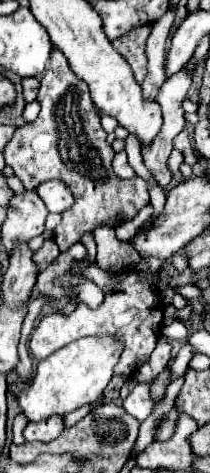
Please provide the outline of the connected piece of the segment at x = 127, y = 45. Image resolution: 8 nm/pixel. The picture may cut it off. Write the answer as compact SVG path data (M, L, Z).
M144 23L142 27L136 27L134 31L128 31L126 35L112 41L112 47L130 63L132 73L138 83L146 79L148 73L148 55L146 55L146 39L156 23Z

